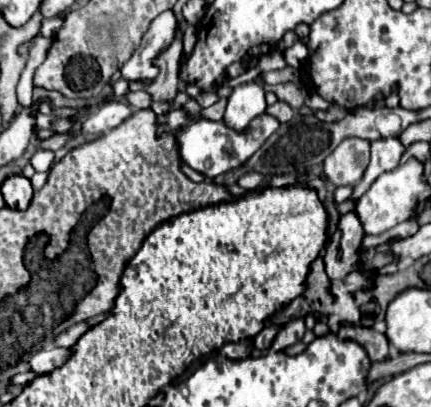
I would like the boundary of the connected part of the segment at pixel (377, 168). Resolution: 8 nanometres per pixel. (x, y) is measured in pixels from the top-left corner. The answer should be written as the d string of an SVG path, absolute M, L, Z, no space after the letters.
M391 138L391 140L375 140L371 142L371 162L363 174L363 180L355 186L351 200L361 198L369 186L383 174L389 172L393 168L399 166L399 160L405 152L405 146L399 144L399 138Z

